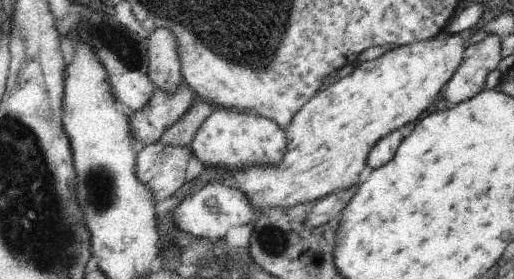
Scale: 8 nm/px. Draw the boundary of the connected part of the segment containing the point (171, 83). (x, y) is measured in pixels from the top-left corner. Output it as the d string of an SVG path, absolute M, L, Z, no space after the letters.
M167 27L157 28L148 38L151 81L157 90L173 91L183 81L177 53L177 37Z

